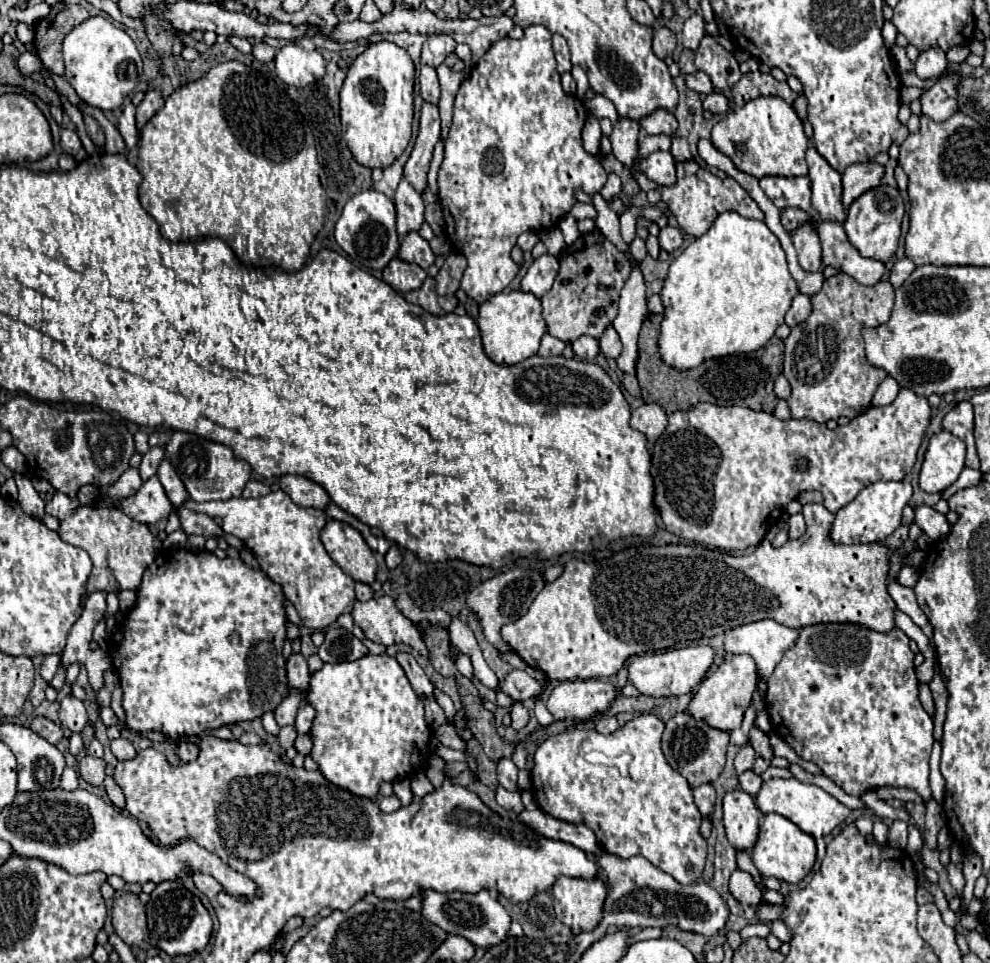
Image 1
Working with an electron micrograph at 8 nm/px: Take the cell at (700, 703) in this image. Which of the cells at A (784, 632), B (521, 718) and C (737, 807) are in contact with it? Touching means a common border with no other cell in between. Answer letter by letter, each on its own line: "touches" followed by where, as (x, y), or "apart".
A: touches (750, 657)
B: apart
C: apart

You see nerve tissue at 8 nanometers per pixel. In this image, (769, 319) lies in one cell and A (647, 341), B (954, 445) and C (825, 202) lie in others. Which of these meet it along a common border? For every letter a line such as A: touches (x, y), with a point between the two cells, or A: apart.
A: touches (707, 359)
B: apart
C: apart

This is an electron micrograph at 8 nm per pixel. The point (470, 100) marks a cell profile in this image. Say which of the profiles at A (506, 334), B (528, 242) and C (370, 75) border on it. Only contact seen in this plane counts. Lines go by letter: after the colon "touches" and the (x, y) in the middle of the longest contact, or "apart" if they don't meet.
A: touches (493, 295)
B: touches (524, 232)
C: apart

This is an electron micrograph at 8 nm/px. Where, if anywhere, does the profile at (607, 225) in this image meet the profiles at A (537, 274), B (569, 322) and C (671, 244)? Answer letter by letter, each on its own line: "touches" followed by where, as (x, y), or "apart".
A: apart
B: touches (610, 241)
C: apart

